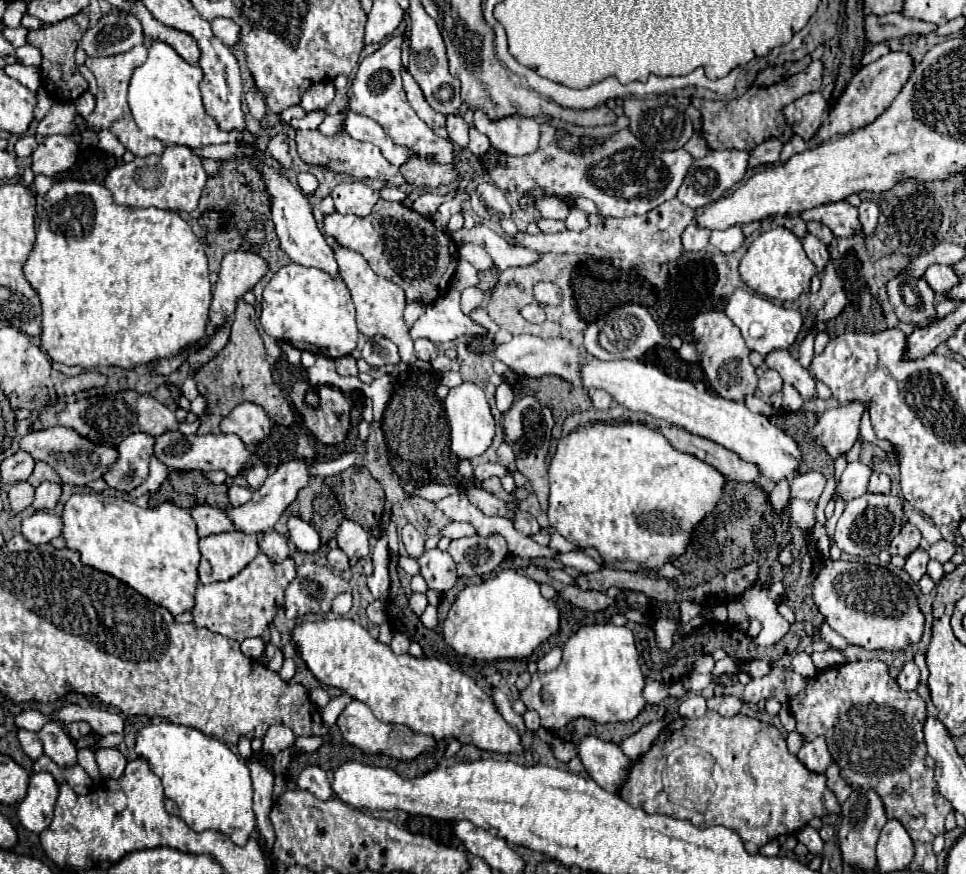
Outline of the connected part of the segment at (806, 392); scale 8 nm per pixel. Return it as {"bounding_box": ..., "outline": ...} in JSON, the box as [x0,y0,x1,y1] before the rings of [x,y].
{"bounding_box":[765,350,815,400],"outline":[[[777,350],[765,356],[765,362],[769,368],[775,368],[785,384],[791,384],[803,400],[813,400],[815,398],[815,378],[807,368],[799,364],[787,350]]]}

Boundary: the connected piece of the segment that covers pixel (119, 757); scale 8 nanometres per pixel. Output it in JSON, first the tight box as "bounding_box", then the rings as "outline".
{"bounding_box":[95,748,127,778],"outline":[[[103,748],[95,752],[99,770],[105,778],[119,778],[127,766],[125,756],[117,748]]]}

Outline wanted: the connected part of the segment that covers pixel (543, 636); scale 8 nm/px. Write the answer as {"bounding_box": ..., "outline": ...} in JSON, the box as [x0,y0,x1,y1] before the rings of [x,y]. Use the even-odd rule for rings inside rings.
{"bounding_box":[443,568,559,662],"outline":[[[513,568],[499,572],[495,578],[477,586],[463,588],[443,622],[445,642],[457,654],[485,662],[529,658],[533,650],[557,630],[559,610],[555,602],[541,594],[535,580],[519,574]]]}

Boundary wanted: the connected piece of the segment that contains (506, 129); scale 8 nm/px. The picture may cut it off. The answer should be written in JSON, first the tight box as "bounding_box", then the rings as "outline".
{"bounding_box":[475,110,539,156],"outline":[[[475,110],[475,128],[489,136],[493,148],[509,156],[531,154],[539,144],[539,124],[527,116],[513,114],[491,120],[483,110]]]}

